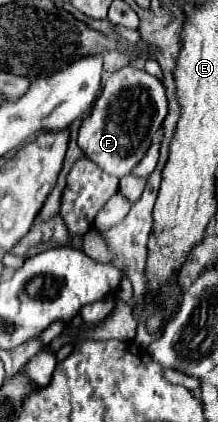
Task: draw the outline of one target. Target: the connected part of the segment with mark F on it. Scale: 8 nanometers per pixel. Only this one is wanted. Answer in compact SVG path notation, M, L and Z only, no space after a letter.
M122 67L106 81L102 95L98 97L88 119L78 129L78 147L94 163L104 167L110 175L128 175L146 155L152 145L152 137L160 131L168 113L166 89L160 79L136 67Z

